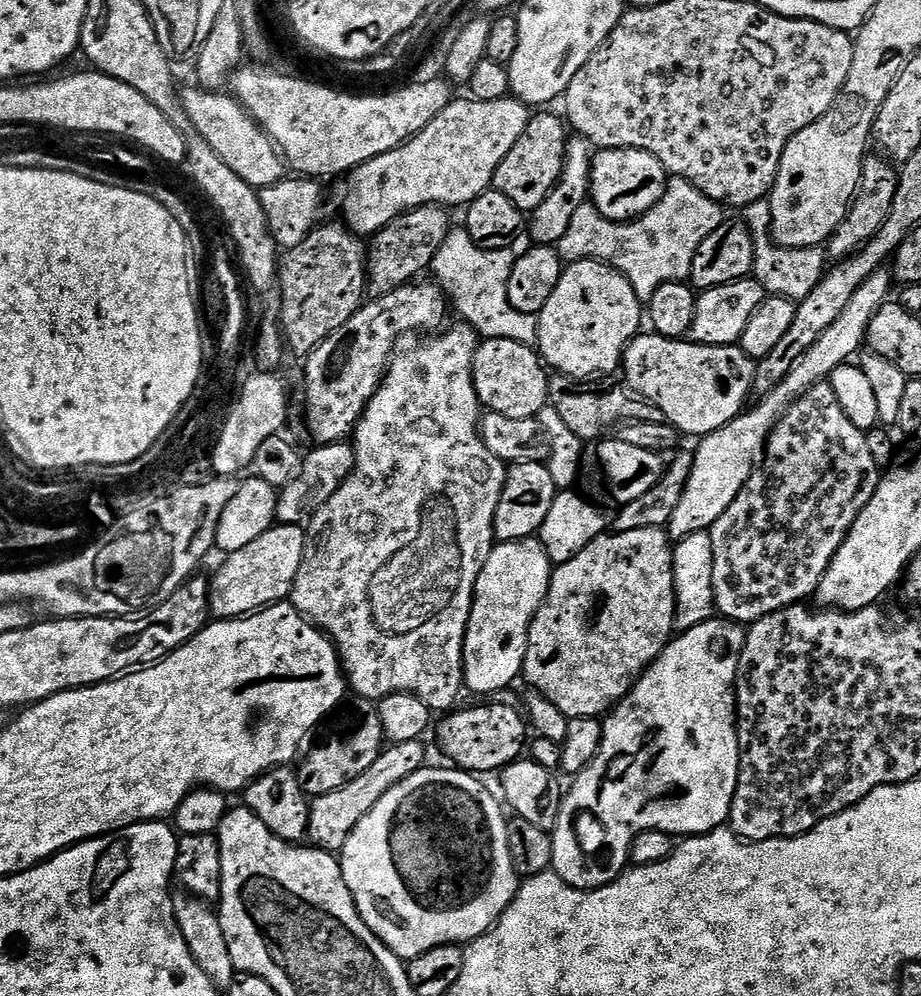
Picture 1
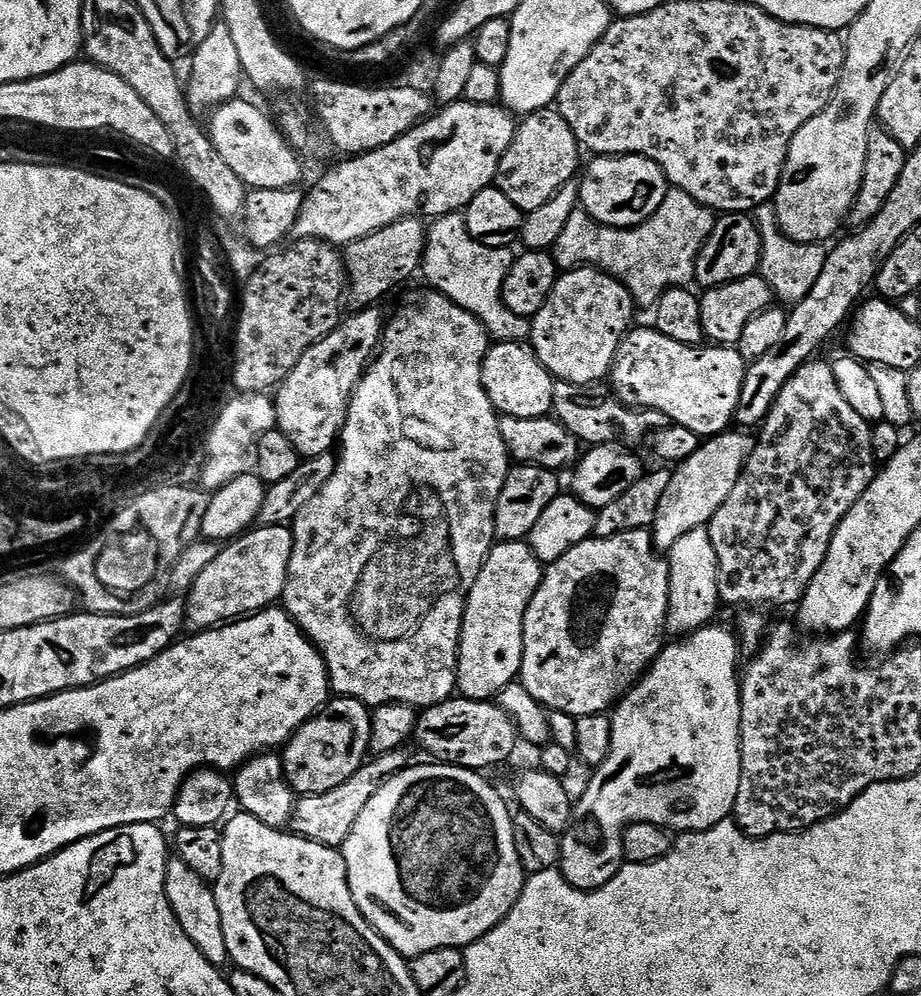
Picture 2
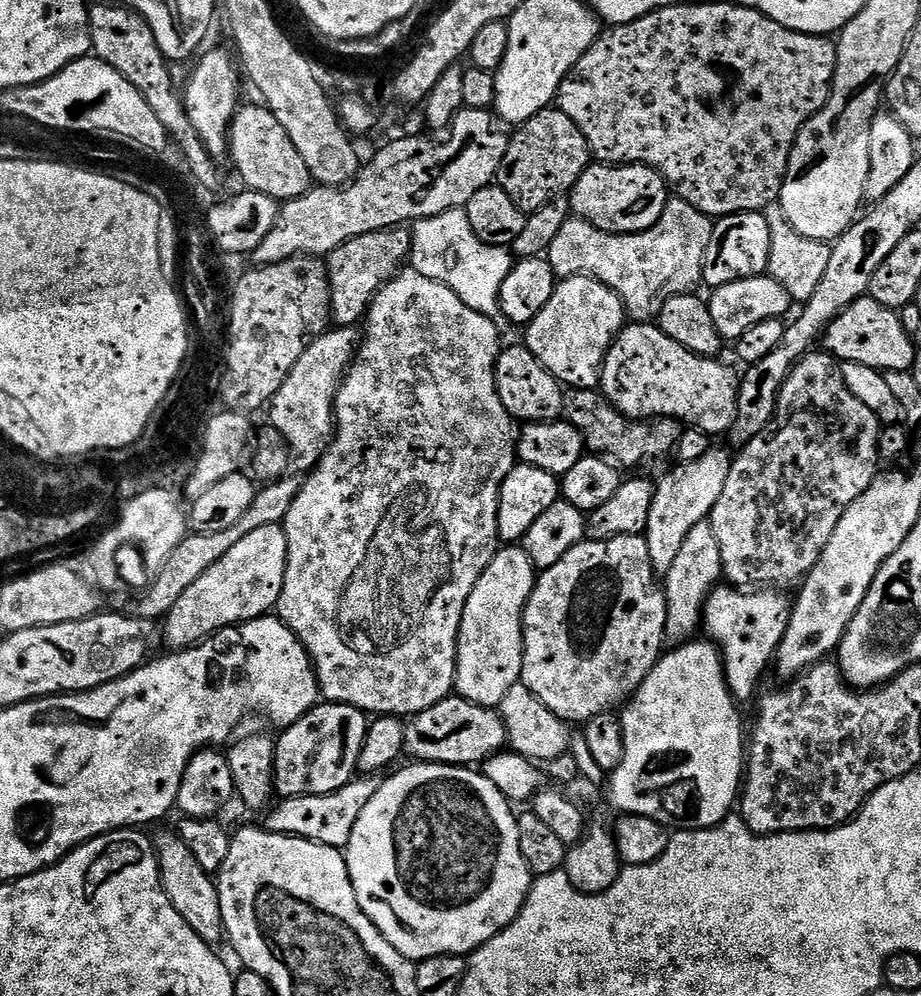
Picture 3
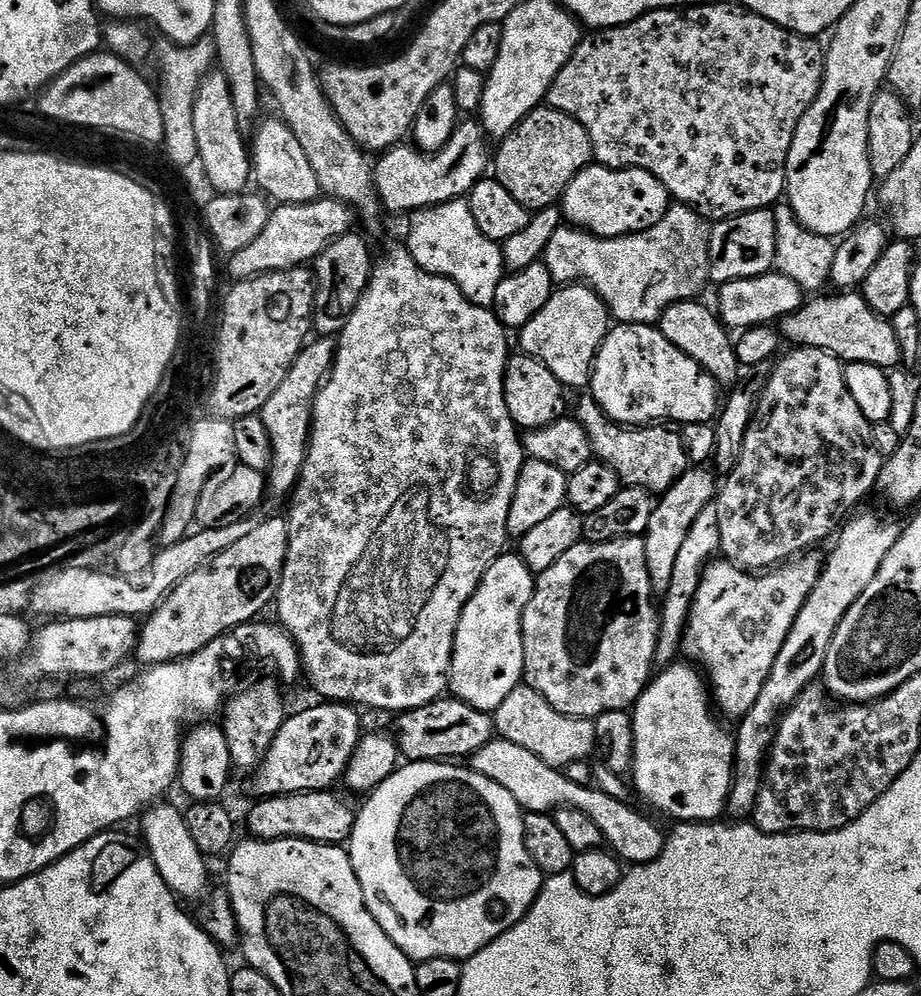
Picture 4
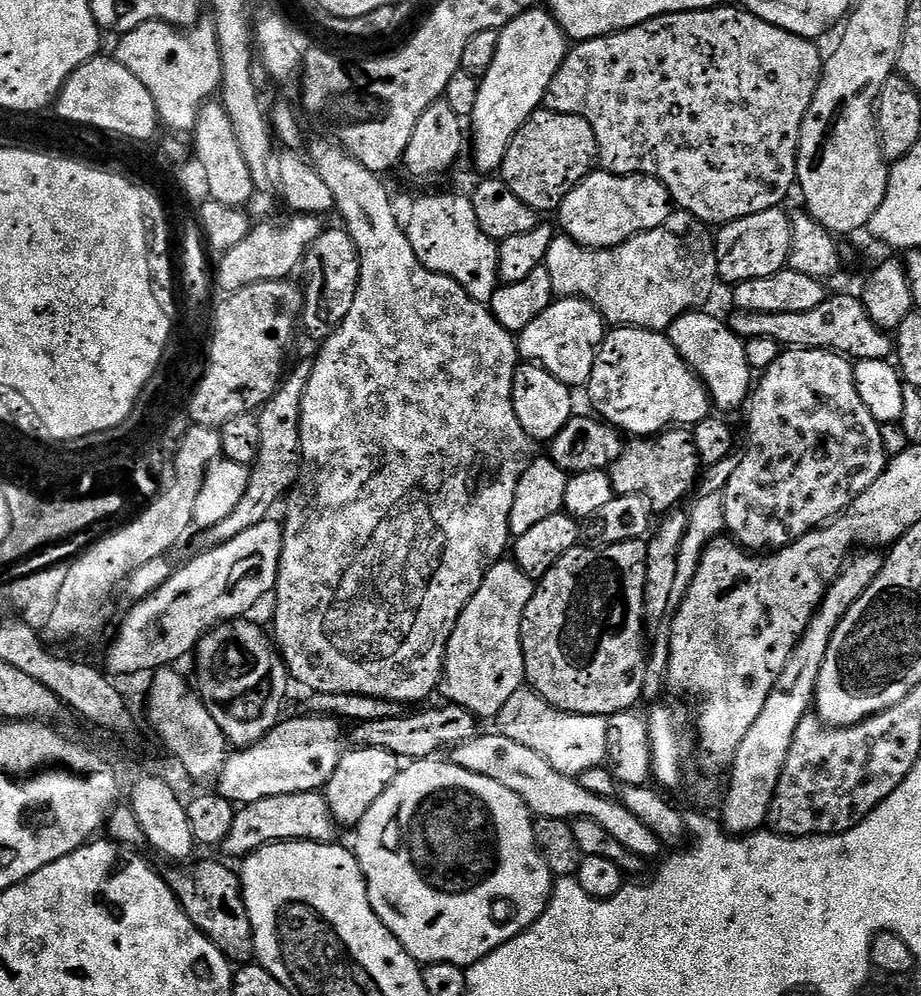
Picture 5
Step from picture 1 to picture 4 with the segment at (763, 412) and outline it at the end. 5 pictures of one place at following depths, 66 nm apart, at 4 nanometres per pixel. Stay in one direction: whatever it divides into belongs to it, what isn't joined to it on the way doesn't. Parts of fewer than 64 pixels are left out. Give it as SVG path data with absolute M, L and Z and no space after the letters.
M692 466L674 482L655 501L650 514L650 526L644 531L644 549L646 550L646 570L650 570L650 586L653 593L663 594L670 587L674 565L677 563L681 547L690 533L694 520L718 495L718 477L711 467Z

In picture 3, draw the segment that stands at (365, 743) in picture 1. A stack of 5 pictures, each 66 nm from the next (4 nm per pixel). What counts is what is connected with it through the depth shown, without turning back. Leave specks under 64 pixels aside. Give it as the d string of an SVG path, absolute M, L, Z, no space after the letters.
M317 703L298 722L279 733L274 762L277 797L321 796L342 790L357 775L362 746L370 727L369 717L353 704Z

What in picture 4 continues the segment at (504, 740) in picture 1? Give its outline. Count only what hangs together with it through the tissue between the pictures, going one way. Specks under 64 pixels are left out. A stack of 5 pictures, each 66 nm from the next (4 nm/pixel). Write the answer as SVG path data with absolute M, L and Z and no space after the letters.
M441 698L433 704L401 712L398 720L400 755L408 762L456 762L459 761L459 756L472 757L478 749L486 746L486 742L494 738L493 717L455 698Z

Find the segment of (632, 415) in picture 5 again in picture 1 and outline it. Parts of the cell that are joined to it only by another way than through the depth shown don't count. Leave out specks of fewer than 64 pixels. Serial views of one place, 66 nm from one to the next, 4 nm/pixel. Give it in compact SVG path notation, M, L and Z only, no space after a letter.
M637 334L624 351L624 380L639 399L649 400L662 410L665 421L680 434L703 438L745 411L752 396L757 361L741 348L734 344L693 344L688 338L671 340L644 335Z

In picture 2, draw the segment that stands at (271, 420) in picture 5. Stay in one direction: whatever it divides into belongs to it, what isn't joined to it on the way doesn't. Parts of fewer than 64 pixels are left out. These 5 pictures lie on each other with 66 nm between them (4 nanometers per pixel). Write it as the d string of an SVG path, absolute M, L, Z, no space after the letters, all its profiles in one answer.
M373 306L363 310L353 311L353 316L341 319L340 325L335 328L326 338L322 338L317 344L311 344L298 358L294 370L275 389L274 401L277 412L276 428L294 442L294 450L302 458L309 456L321 456L332 452L337 447L340 439L340 431L344 429L348 404L352 401L354 390L360 384L360 380L368 371L368 365L374 359L374 353L384 335L386 316L380 313L379 307Z

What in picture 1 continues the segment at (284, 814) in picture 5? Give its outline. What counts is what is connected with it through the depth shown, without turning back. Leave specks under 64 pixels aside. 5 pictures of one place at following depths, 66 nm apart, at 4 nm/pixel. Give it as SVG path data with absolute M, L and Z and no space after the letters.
M419 739L398 742L385 747L374 762L374 766L370 766L370 770L366 770L366 774L358 774L358 778L354 778L354 782L346 782L346 786L334 790L330 794L315 797L308 810L307 839L324 852L333 854L343 852L354 826L358 826L358 822L362 822L362 818L366 818L366 814L370 814L370 810L374 810L374 806L378 806L378 798L382 798L382 794L386 794L391 788L398 786L398 782L402 782L410 774L417 772L419 768L425 767L424 743L423 739Z

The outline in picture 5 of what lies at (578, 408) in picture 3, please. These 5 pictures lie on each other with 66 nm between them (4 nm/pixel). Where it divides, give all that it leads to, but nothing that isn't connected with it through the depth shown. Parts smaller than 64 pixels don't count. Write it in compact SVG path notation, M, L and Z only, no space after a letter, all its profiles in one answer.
M673 426L655 438L632 438L623 445L620 456L607 469L617 496L643 496L657 509L673 509L688 490L697 483L702 465L691 431Z

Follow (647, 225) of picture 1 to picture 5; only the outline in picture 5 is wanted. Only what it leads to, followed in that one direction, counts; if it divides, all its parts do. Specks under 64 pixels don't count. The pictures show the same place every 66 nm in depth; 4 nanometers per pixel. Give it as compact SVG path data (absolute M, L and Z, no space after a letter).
M673 211L670 218L666 218L666 222L662 222L662 226L658 226L654 230L646 230L637 236L631 236L626 242L622 242L613 248L583 248L578 242L574 242L570 237L563 234L553 235L550 242L550 250L544 259L544 269L550 274L550 286L553 293L557 297L563 298L566 296L579 296L581 300L589 300L602 314L605 325L612 328L645 328L651 332L664 332L668 329L675 320L682 314L687 312L695 312L703 309L704 304L712 296L712 291L718 285L718 262L716 261L716 246L714 243L714 232L709 225L703 224L698 218L694 218L694 214L689 212Z

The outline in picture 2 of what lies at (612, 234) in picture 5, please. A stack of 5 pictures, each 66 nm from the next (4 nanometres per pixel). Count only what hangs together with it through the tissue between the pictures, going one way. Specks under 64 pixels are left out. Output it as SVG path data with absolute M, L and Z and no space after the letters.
M596 156L587 161L578 183L579 207L606 228L637 228L646 223L670 190L663 170L645 156Z

